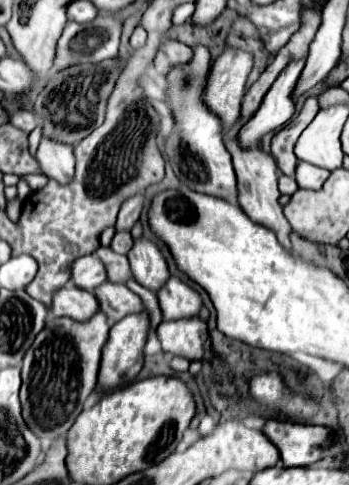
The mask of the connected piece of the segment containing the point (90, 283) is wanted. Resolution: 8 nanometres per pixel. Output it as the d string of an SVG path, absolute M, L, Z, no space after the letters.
M91 253L91 255L79 257L79 259L73 263L71 279L73 279L73 283L75 283L77 287L93 291L97 285L101 285L101 283L107 281L107 269L105 269L103 261L101 261L97 255Z

